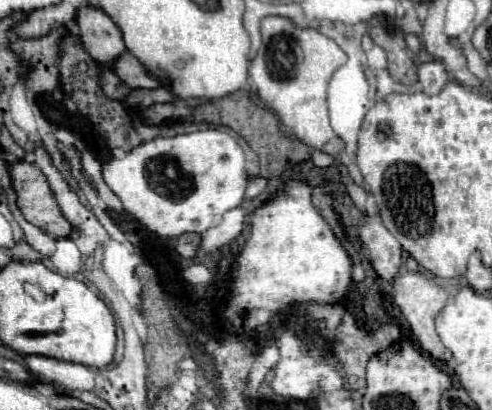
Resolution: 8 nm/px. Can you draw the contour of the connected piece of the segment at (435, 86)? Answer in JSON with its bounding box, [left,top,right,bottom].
[418,61,450,95]

